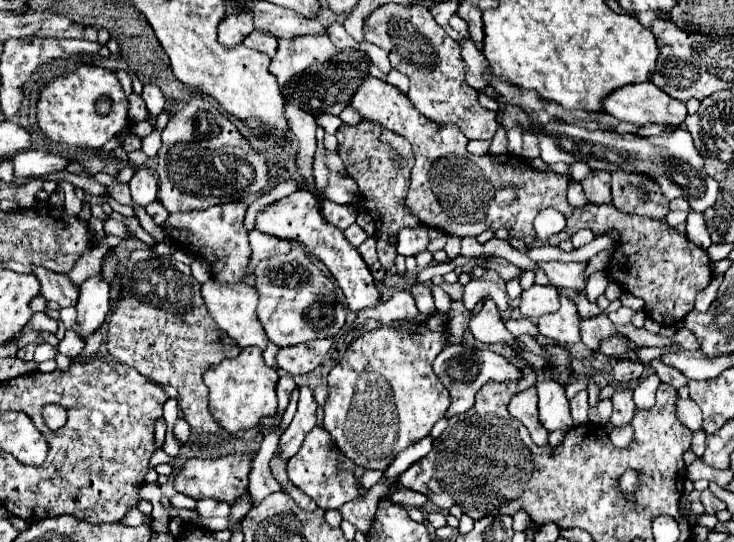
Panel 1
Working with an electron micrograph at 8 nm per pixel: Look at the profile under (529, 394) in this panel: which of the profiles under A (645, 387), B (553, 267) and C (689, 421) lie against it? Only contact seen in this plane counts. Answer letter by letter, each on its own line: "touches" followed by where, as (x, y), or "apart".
A: apart
B: apart
C: apart

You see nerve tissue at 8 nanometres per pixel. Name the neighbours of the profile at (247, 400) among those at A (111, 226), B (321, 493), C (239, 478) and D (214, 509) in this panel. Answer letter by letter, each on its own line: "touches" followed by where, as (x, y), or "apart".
A: apart
B: apart
C: apart
D: apart

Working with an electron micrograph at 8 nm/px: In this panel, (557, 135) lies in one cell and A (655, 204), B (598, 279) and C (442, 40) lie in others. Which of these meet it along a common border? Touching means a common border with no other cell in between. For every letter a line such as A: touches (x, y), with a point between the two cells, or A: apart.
A: touches (645, 175)
B: apart
C: touches (496, 120)

